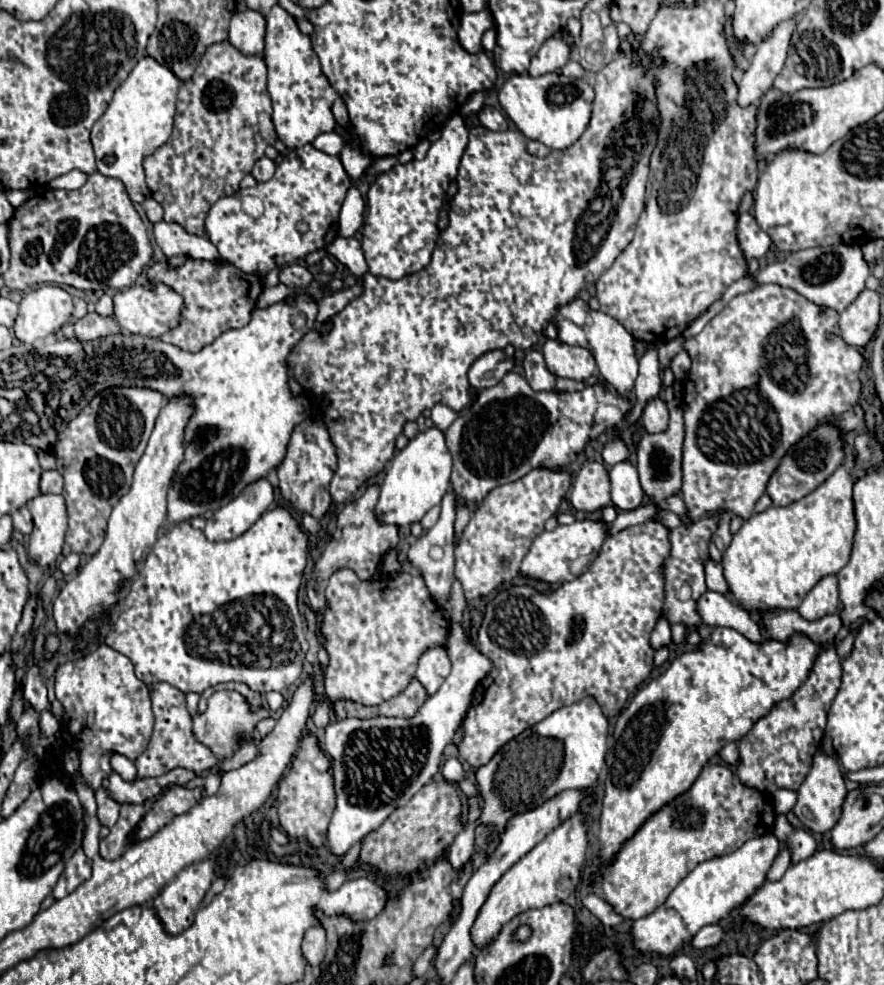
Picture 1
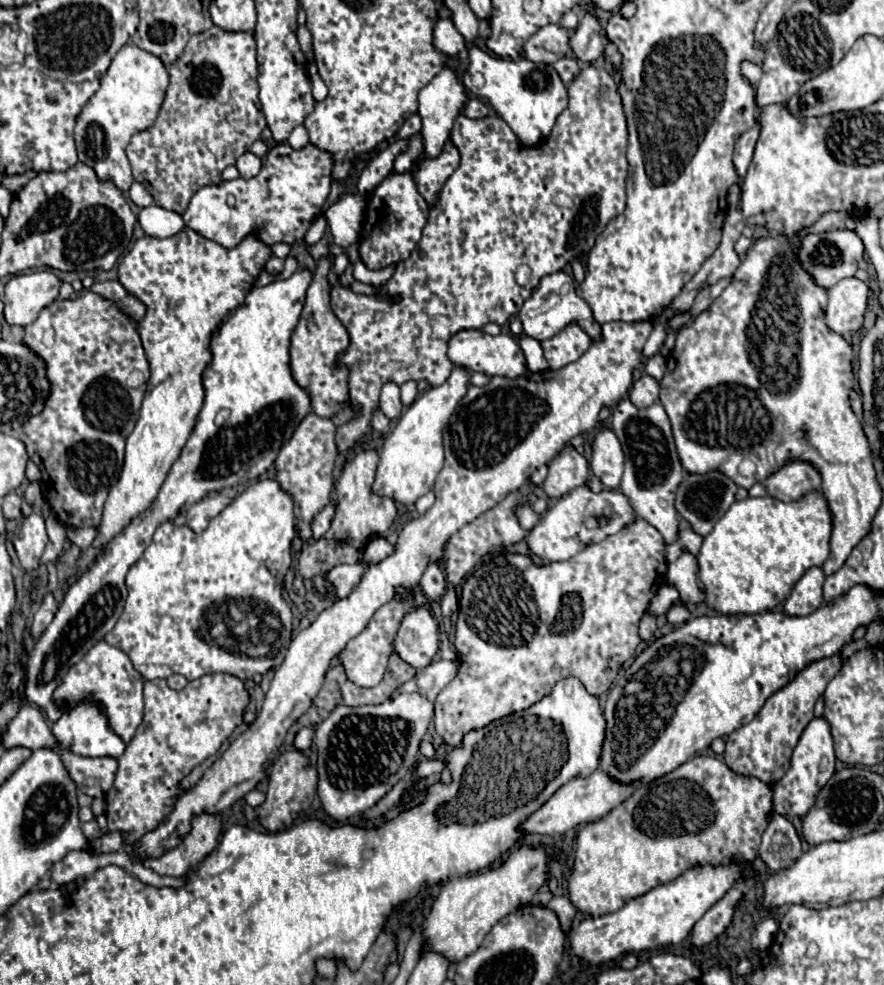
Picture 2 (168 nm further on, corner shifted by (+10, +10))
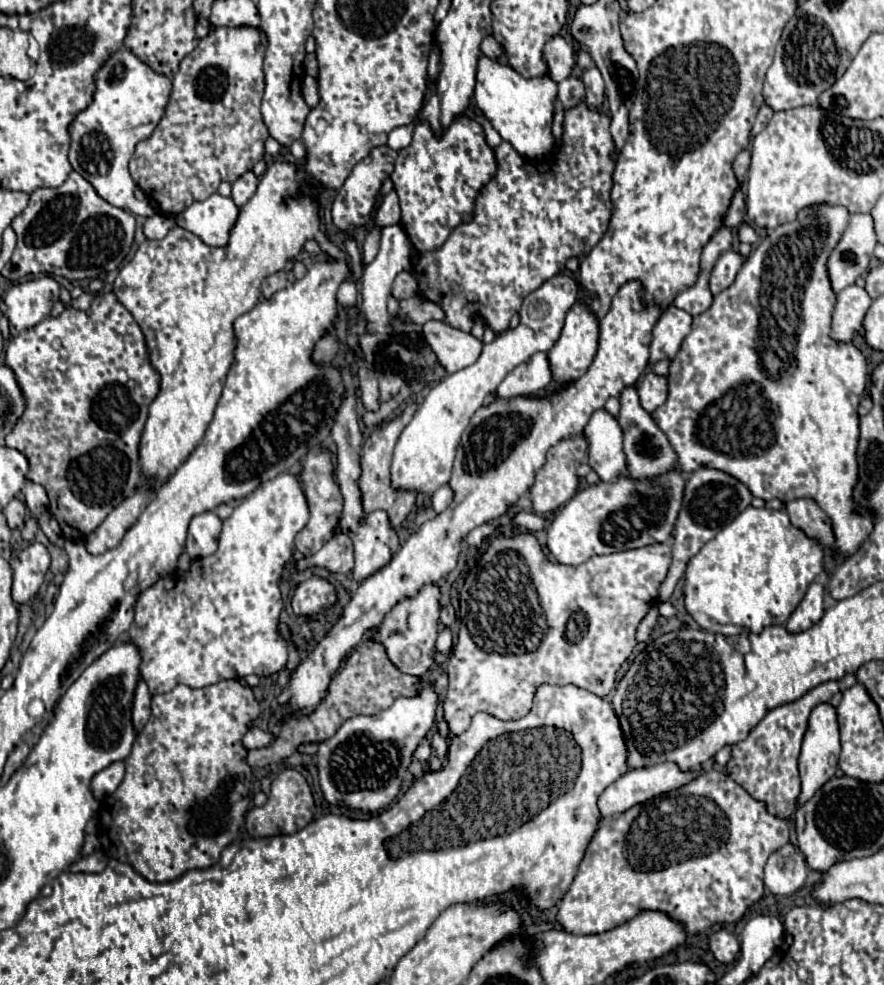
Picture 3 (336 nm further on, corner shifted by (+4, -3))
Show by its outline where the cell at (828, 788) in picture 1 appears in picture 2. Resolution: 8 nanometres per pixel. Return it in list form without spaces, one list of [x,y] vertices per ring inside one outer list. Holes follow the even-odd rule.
[[[814,717],[804,733],[800,735],[798,745],[794,747],[792,759],[790,759],[790,769],[786,775],[772,787],[774,789],[774,813],[790,817],[790,815],[806,815],[808,809],[814,805],[814,799],[818,791],[828,783],[828,779],[834,775],[834,745],[832,745],[832,735],[830,735],[830,725],[824,717]]]

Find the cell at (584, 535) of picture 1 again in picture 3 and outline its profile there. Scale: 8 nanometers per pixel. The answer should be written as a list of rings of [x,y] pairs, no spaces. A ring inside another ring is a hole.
[[[664,474],[658,482],[620,478],[612,484],[598,482],[596,486],[582,488],[556,512],[546,530],[546,546],[552,558],[566,566],[578,566],[598,554],[614,554],[670,540],[682,506],[684,482],[682,474]]]

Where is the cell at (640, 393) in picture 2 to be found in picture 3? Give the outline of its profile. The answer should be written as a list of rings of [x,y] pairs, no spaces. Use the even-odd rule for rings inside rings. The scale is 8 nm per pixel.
[[[646,372],[640,382],[638,382],[638,396],[640,396],[640,404],[646,412],[654,412],[656,408],[660,408],[666,402],[666,378],[664,376],[656,376],[654,372]]]

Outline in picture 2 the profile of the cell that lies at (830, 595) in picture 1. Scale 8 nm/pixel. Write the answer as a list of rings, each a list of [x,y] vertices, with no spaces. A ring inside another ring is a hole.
[[[810,567],[802,579],[794,585],[790,597],[784,603],[788,615],[808,615],[822,605],[822,585],[824,573],[820,567]]]

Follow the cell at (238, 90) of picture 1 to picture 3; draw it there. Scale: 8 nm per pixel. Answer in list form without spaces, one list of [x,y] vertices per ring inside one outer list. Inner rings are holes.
[[[240,26],[240,28],[212,28],[210,34],[206,38],[200,40],[198,48],[194,48],[180,64],[178,72],[174,74],[174,80],[172,80],[172,94],[170,94],[170,100],[168,100],[168,106],[166,106],[166,114],[162,116],[160,124],[156,126],[154,134],[146,140],[142,140],[138,146],[136,146],[136,152],[130,160],[130,174],[134,178],[134,182],[144,190],[144,194],[158,204],[160,212],[166,214],[166,216],[178,216],[182,210],[186,210],[188,206],[192,206],[194,202],[200,202],[200,200],[206,200],[208,196],[216,194],[218,192],[218,186],[220,182],[236,182],[244,172],[252,170],[252,166],[262,160],[264,156],[264,142],[266,138],[270,136],[268,134],[268,128],[264,126],[264,120],[262,120],[262,112],[260,112],[260,102],[262,102],[262,94],[264,94],[264,72],[262,72],[262,58],[264,58],[264,44],[260,42],[260,32],[256,28],[248,28],[248,26]]]

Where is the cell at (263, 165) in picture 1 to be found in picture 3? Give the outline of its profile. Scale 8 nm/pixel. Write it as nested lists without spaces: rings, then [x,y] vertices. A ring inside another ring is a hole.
[[[250,170],[246,172],[242,178],[238,178],[234,184],[232,184],[232,200],[238,204],[238,206],[244,206],[256,192],[256,186],[258,186],[258,178],[256,174]]]

